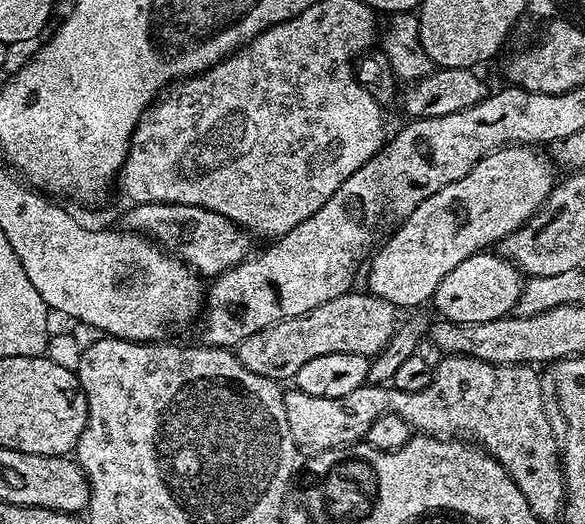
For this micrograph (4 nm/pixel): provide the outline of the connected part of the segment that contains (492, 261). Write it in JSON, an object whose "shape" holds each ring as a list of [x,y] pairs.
{"shape":[[[499,252],[475,253],[470,259],[458,263],[434,291],[430,305],[440,312],[445,321],[459,325],[490,323],[499,317],[507,317],[520,304],[520,293],[524,289],[525,278],[511,261],[501,257]]]}

